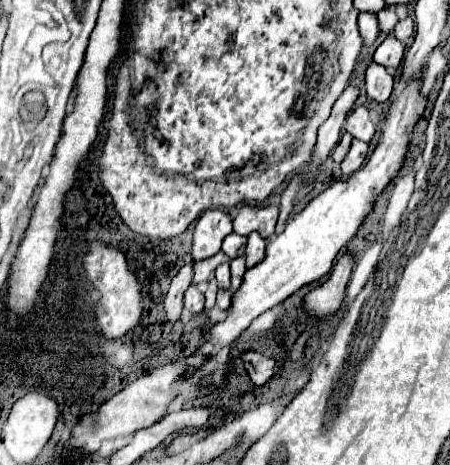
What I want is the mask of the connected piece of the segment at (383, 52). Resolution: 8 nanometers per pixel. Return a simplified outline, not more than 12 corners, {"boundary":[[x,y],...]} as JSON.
{"boundary":[[394,36],[376,48],[374,62],[396,70],[406,46]]}

